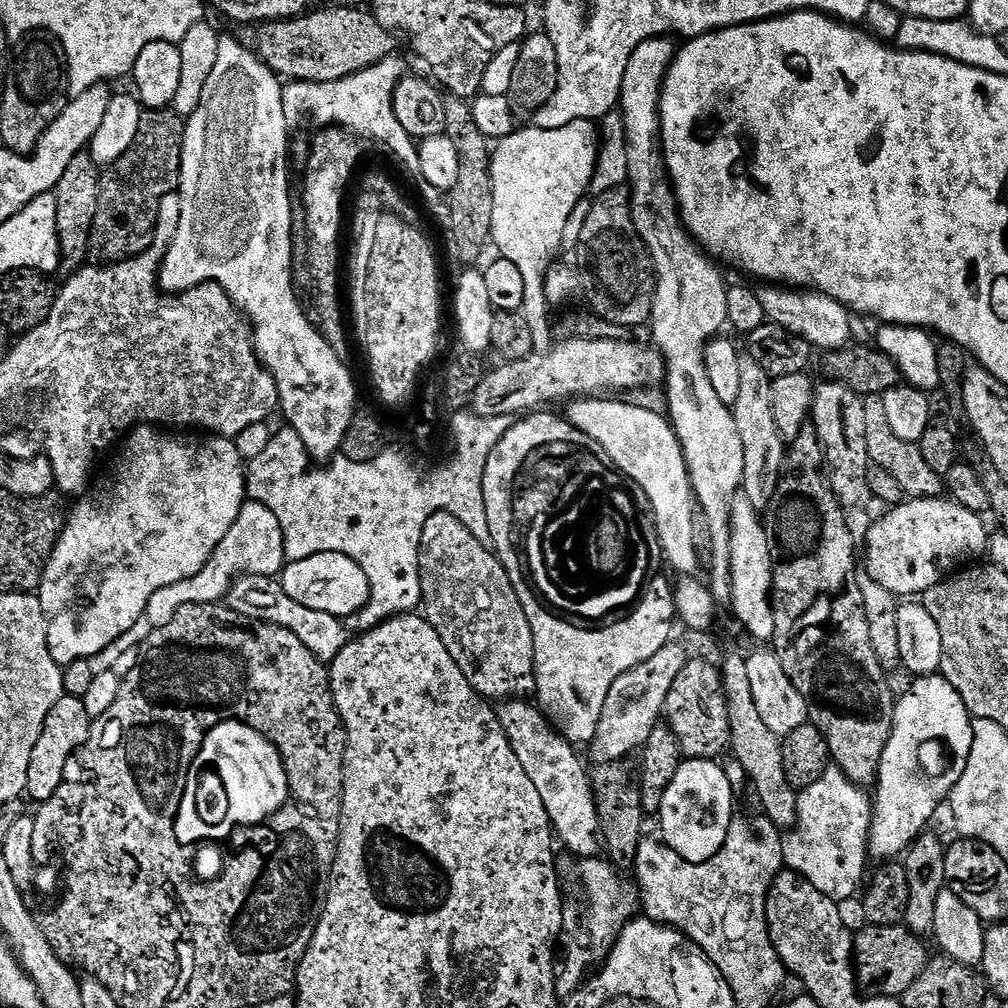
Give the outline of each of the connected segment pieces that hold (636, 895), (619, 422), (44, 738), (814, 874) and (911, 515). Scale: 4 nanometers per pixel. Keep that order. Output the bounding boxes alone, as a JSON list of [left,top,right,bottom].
[[555,858,642,1002],[566,398,702,577],[26,696,94,802],[783,766,873,902],[862,498,990,598]]

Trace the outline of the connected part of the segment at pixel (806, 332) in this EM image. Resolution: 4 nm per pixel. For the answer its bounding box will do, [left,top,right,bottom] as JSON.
[756,283,853,354]

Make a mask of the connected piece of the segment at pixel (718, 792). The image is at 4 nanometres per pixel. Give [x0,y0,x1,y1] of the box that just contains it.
[658,759,734,864]

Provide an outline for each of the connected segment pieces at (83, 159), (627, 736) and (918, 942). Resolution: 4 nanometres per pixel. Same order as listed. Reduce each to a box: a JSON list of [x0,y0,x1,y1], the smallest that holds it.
[[54,151,101,277],[590,641,690,765],[852,926,930,997]]

